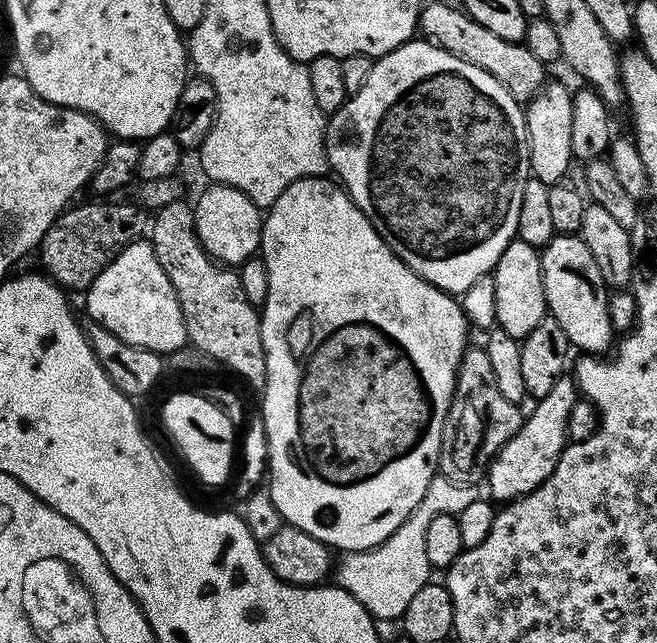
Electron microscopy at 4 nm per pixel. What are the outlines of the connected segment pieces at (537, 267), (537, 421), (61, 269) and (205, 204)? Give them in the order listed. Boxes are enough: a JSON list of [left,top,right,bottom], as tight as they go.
[[494,239,548,340],[486,374,578,502],[38,202,141,290],[194,184,262,266]]

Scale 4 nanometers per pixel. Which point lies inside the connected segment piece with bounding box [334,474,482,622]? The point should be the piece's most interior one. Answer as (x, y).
(383, 579)

